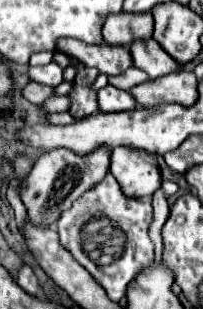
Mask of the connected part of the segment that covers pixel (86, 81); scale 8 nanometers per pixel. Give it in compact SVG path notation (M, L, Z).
M77 61L73 65L77 67L77 77L73 81L73 91L69 93L69 97L71 97L69 113L77 119L83 119L83 117L97 111L97 93L91 91L89 85L95 81L99 71L91 69L91 67L85 67Z

